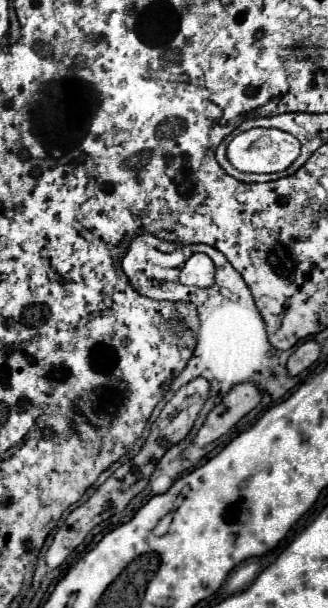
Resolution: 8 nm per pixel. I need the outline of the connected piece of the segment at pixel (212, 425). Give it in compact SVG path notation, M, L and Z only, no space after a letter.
M246 382L246 384L234 386L224 396L224 400L212 408L204 426L196 434L194 444L206 446L214 440L218 440L220 436L224 436L242 416L246 416L260 402L260 398L262 398L262 394L256 390L254 384Z

